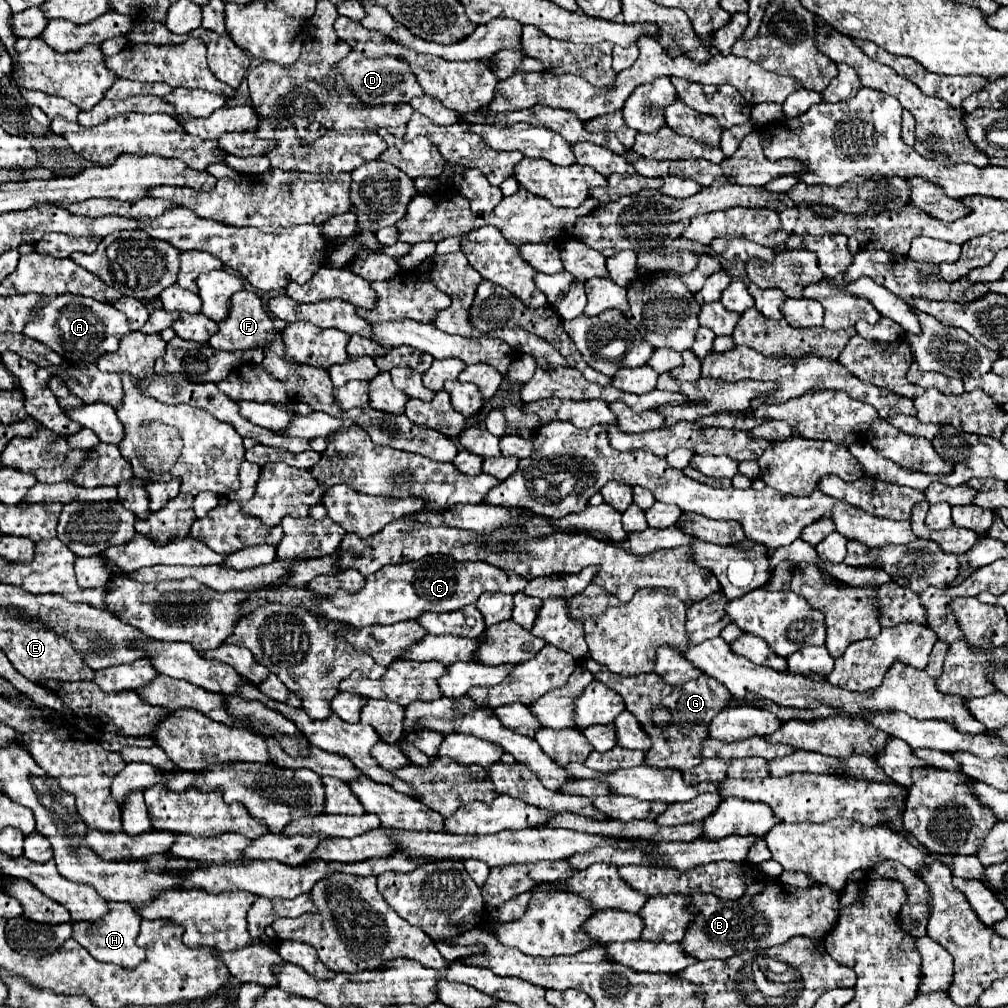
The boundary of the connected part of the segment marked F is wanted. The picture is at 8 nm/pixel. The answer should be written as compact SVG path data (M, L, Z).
M242 289L232 297L230 315L220 323L218 333L210 337L208 345L218 351L248 351L252 347L264 349L274 337L272 319L260 299L256 293Z

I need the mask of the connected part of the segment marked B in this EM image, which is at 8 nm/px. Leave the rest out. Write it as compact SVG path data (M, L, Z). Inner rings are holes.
M778 883L776 887L766 887L760 895L740 897L736 901L724 901L712 893L696 893L692 907L696 921L682 939L684 949L696 959L728 959L744 951L786 943L794 935L810 939L826 937L838 921L840 895L828 891L828 887L798 889Z

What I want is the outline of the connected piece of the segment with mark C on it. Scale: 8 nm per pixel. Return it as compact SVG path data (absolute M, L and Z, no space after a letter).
M428 555L418 561L386 565L378 573L366 577L366 585L360 593L348 593L340 589L334 595L330 595L328 601L320 601L318 607L322 615L328 615L328 619L344 621L348 625L356 625L356 627L390 625L398 621L418 619L424 611L434 611L434 613L458 611L464 605L476 603L478 597L486 591L516 595L524 591L524 583L528 581L516 575L514 571L502 571L482 561L458 563L452 557Z

